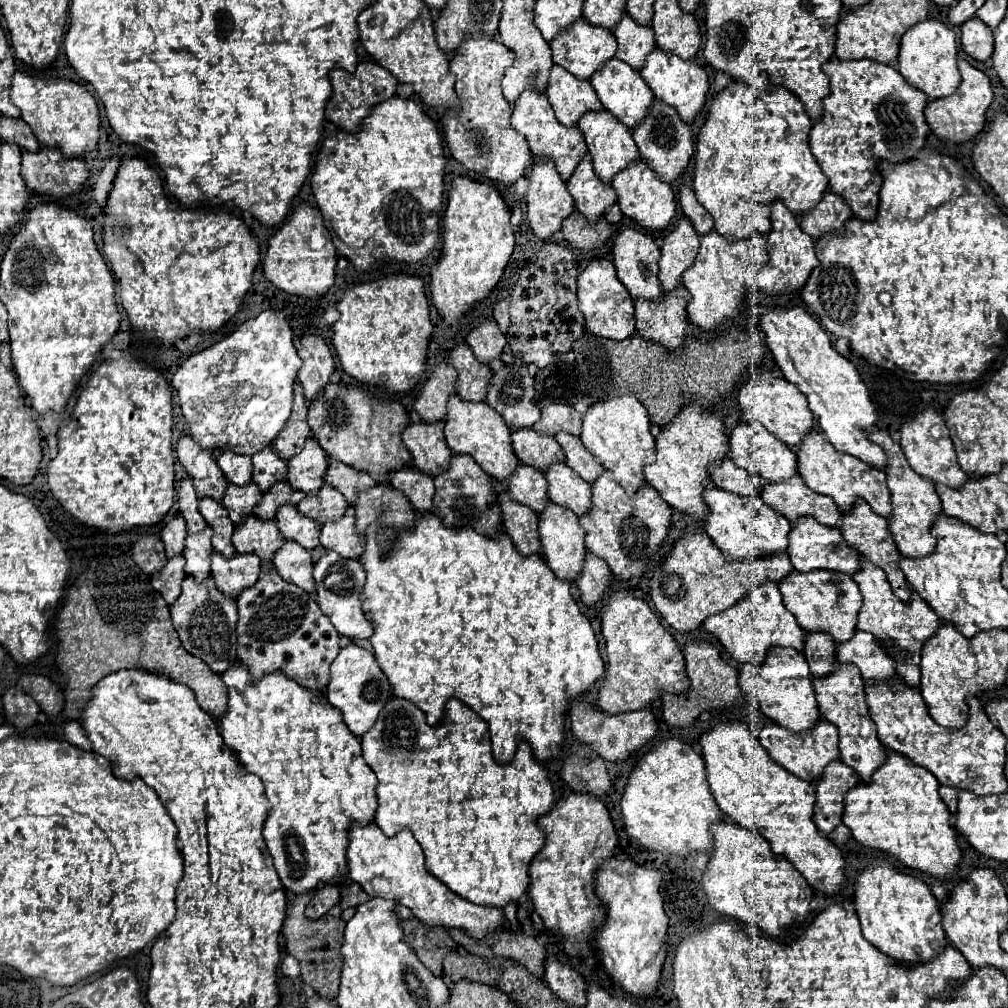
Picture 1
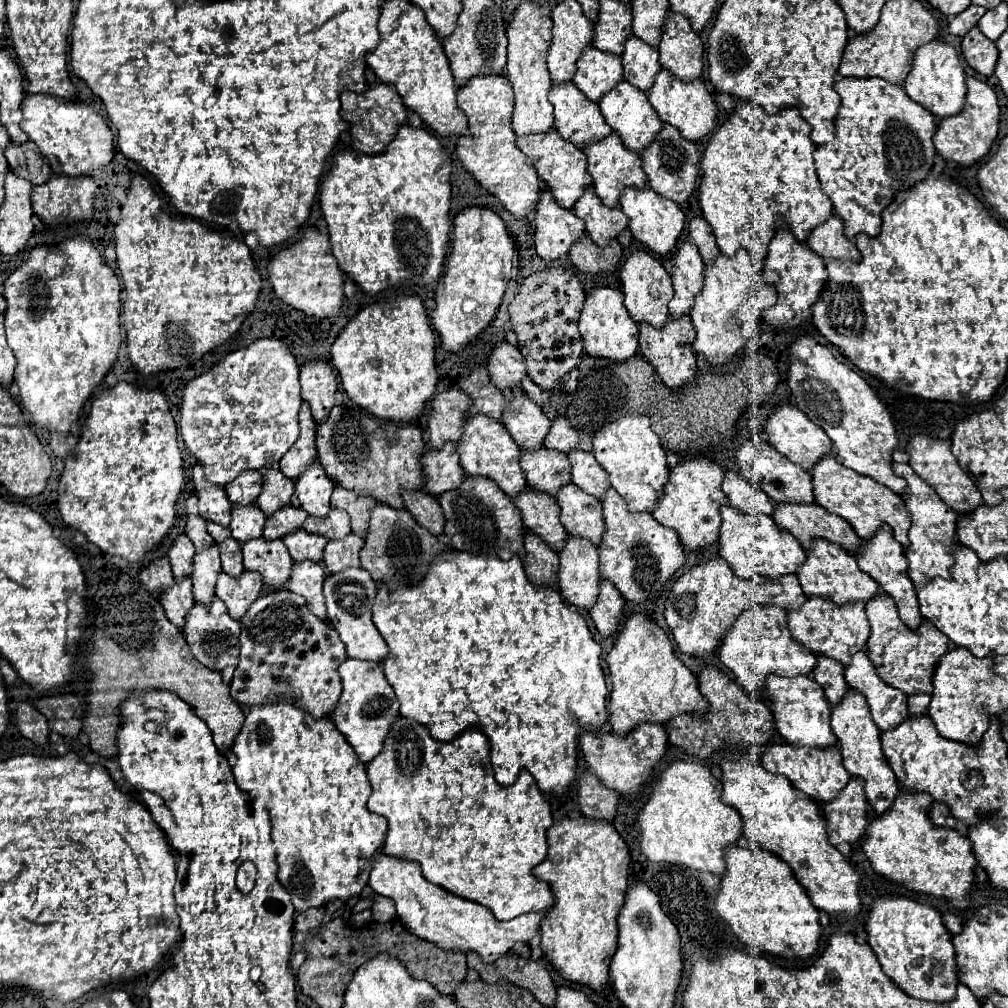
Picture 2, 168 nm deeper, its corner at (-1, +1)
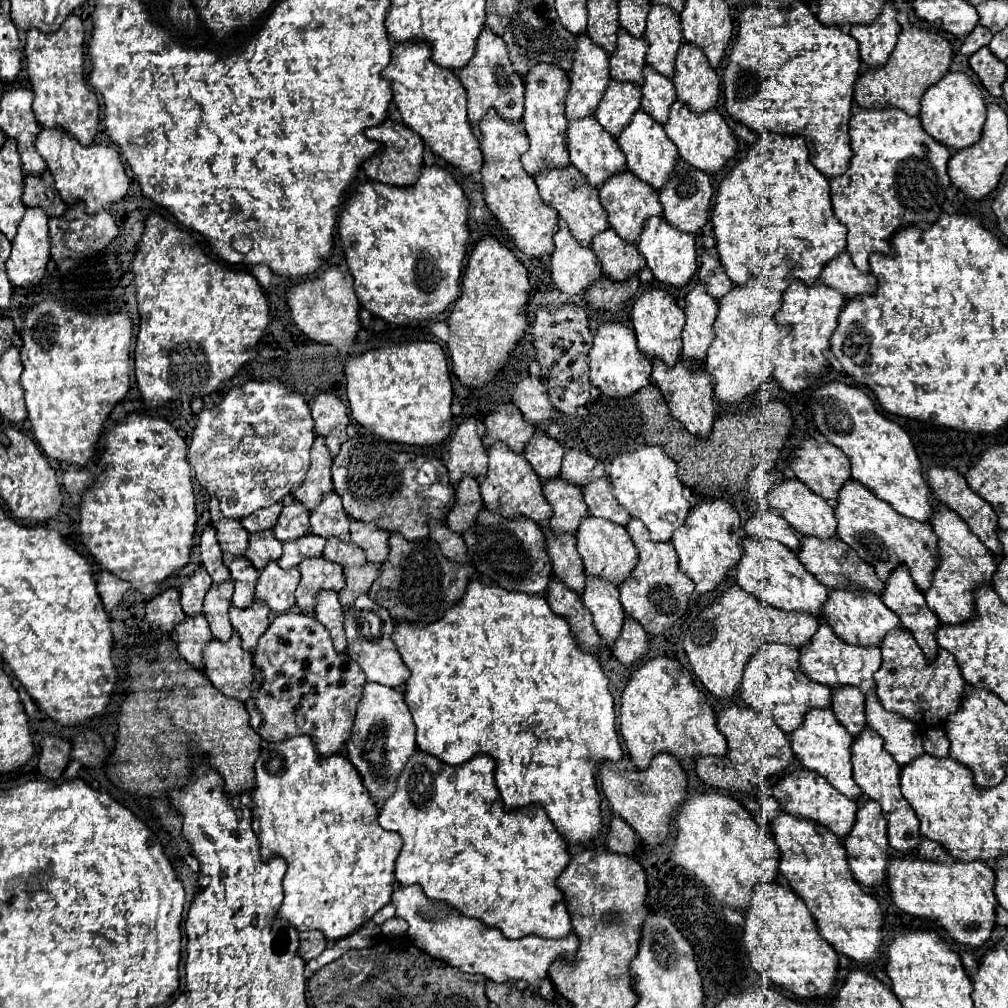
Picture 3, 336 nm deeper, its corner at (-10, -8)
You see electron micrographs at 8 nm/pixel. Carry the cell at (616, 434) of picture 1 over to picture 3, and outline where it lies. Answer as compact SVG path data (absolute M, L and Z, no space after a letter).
M640 445L634 451L614 455L610 461L610 483L614 497L632 517L644 521L652 541L670 541L672 531L684 523L690 503L682 495L682 483L676 475L676 463L660 445Z

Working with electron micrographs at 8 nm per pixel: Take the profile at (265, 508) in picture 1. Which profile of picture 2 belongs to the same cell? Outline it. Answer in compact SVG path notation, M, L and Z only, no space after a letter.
M285 506L285 508L277 510L271 518L267 518L263 538L279 540L279 538L287 536L287 532L295 532L295 528L301 528L305 518L307 518L307 512L293 508L293 506Z

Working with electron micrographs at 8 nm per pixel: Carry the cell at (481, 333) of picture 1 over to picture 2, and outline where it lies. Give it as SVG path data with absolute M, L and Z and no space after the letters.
M499 342L489 358L489 376L491 382L509 398L515 390L521 388L523 378L527 376L525 360L519 348L511 346L509 342Z

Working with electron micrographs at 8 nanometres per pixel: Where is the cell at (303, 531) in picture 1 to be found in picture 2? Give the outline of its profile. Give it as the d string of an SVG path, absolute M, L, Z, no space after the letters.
M295 530L293 534L285 536L283 542L289 548L289 554L293 556L295 562L303 562L303 560L311 560L317 564L323 562L323 550L327 546L327 538L307 534L305 530Z

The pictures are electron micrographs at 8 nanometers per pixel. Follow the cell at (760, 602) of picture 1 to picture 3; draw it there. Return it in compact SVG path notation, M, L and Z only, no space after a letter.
M764 643L750 655L744 677L740 683L740 695L746 705L758 711L770 711L774 721L784 733L792 733L804 719L804 713L814 707L830 707L830 689L806 677L798 665L798 649L786 643Z

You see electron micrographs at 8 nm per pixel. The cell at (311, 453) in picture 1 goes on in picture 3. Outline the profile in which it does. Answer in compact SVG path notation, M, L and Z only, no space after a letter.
M334 491L326 493L320 505L310 511L310 531L320 537L338 537L342 541L350 539L348 515Z

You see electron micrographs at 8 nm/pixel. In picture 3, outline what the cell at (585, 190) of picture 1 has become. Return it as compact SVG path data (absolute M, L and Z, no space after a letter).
M612 227L592 237L592 249L602 263L604 275L614 277L616 281L624 281L628 273L638 273L646 265L636 243L624 241Z

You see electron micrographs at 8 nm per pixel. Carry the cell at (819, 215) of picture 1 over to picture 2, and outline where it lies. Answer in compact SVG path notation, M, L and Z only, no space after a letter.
M831 216L827 222L817 226L807 238L807 246L821 258L831 260L859 260L859 250L843 234L843 220Z

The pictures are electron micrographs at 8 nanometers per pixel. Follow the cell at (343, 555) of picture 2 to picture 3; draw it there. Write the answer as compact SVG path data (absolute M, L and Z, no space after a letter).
M366 561L364 565L358 565L358 567L354 567L354 565L344 567L346 587L342 591L338 591L338 597L340 597L340 603L344 609L348 609L358 595L362 595L370 589L372 581L378 577L378 571L380 571L380 565L370 563L370 561Z

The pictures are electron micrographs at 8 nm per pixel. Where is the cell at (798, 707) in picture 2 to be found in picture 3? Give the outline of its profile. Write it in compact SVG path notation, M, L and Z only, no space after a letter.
M810 709L804 715L804 723L792 731L790 743L796 759L806 767L816 773L820 773L830 785L834 785L840 793L860 799L862 791L852 779L852 763L850 763L850 745L854 737L842 727L842 723L834 717L832 709Z

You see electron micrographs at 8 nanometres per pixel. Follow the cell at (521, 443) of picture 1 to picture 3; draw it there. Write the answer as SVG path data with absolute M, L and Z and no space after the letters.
M562 477L542 481L546 501L552 505L552 517L548 525L554 533L574 533L580 525L580 517L588 515L588 507L582 499L582 489Z

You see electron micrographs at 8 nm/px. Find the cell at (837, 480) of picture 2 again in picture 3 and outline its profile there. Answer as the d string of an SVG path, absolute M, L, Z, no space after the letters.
M848 479L838 491L834 517L838 523L836 535L848 543L860 559L868 561L882 581L888 579L888 573L898 563L906 563L914 583L922 591L928 589L928 581L932 581L932 565L936 565L936 535L928 523L900 515L892 505L878 499L872 489L854 479Z

